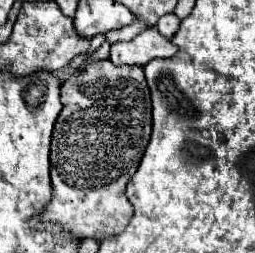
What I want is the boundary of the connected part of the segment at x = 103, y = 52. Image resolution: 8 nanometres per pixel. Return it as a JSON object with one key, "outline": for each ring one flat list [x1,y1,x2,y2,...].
{"outline":[[105,41,101,47,95,52,95,54,90,57,86,62,84,62,78,69,78,71,82,71,85,69,90,63,98,60,109,59,109,52,110,52,111,45]]}

